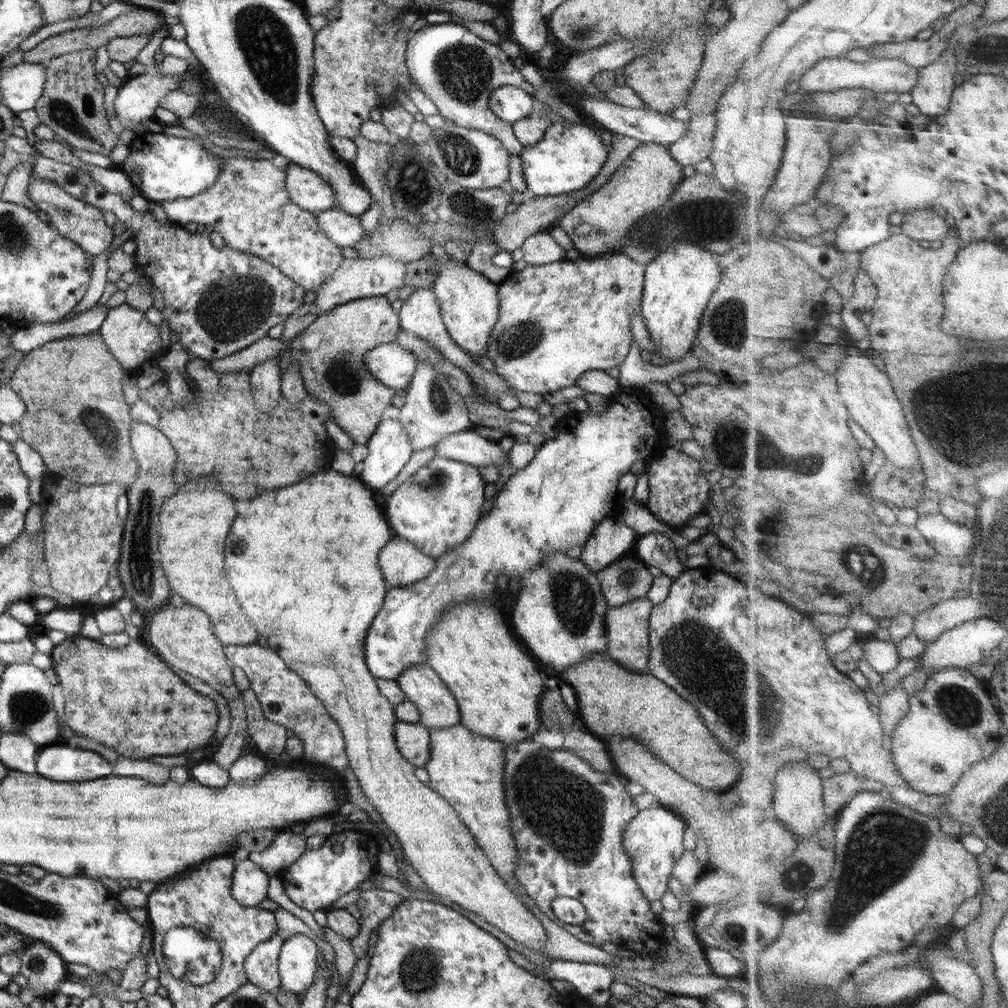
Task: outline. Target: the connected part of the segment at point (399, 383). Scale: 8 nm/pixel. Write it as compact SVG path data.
M398 343L376 346L365 354L365 367L386 386L406 389L415 373L417 356Z

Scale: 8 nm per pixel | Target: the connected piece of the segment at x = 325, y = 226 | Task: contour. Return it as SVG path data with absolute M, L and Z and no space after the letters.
M336 208L315 215L320 228L341 248L354 247L365 237L360 217L346 214Z

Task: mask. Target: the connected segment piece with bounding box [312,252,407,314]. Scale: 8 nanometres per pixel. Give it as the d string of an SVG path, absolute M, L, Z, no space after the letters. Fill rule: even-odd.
M384 252L371 259L345 258L340 263L338 270L335 270L332 276L316 290L317 297L312 304L319 308L320 314L359 298L386 296L390 290L400 289L405 285L406 271L407 263L399 261L389 254L384 254Z

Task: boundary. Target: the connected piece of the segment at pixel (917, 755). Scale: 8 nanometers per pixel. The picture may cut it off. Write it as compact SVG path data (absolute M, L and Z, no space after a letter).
M949 668L929 677L926 690L911 698L910 714L900 723L895 732L892 752L902 774L916 790L948 795L957 788L972 765L992 758L1003 745L1005 712L987 679L981 679L970 669Z

